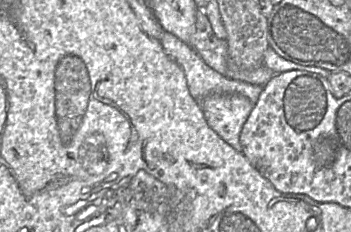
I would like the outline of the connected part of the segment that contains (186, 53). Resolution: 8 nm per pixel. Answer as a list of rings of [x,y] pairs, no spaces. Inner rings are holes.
[[[165,32],[160,40],[165,52],[182,68],[192,97],[202,103],[212,94],[241,94],[256,104],[264,86],[226,78],[208,66],[199,54],[176,36]]]

